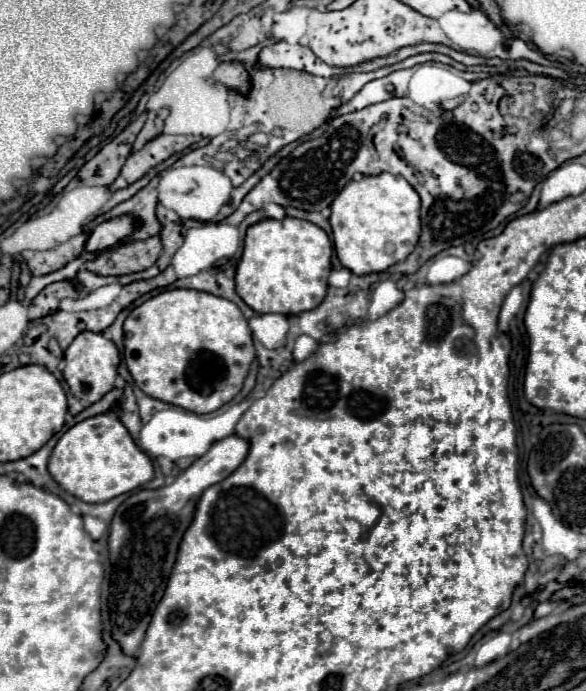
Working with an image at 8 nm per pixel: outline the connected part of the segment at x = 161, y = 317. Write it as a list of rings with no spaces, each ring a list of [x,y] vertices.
[[[164,289],[134,307],[124,321],[124,363],[134,383],[150,397],[192,413],[212,413],[234,399],[242,389],[250,363],[256,357],[252,331],[242,311],[228,299],[196,289]]]

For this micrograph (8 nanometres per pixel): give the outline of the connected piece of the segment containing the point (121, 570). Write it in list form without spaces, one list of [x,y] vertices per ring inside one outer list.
[[[230,435],[214,443],[208,453],[196,459],[186,471],[182,471],[174,479],[174,483],[152,491],[138,489],[118,507],[110,523],[108,537],[108,551],[112,563],[108,609],[112,639],[118,641],[124,655],[136,655],[140,649],[140,643],[146,635],[146,627],[154,613],[150,609],[154,609],[164,595],[180,539],[192,521],[198,497],[206,487],[226,479],[226,475],[230,475],[242,463],[246,451],[246,439]]]

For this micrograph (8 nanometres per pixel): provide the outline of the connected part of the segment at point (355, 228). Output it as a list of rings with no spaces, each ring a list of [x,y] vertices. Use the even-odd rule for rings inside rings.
[[[392,173],[350,181],[330,205],[334,249],[340,263],[354,275],[382,273],[414,251],[420,235],[420,197],[410,183]]]

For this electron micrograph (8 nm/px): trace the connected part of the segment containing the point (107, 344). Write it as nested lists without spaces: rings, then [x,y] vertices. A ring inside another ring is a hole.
[[[82,331],[72,343],[70,347],[64,351],[64,379],[70,387],[70,393],[84,401],[86,405],[92,405],[96,401],[100,401],[110,389],[114,389],[114,379],[118,375],[118,363],[120,363],[120,353],[116,349],[116,345],[102,337],[100,333],[92,333],[92,331]]]

